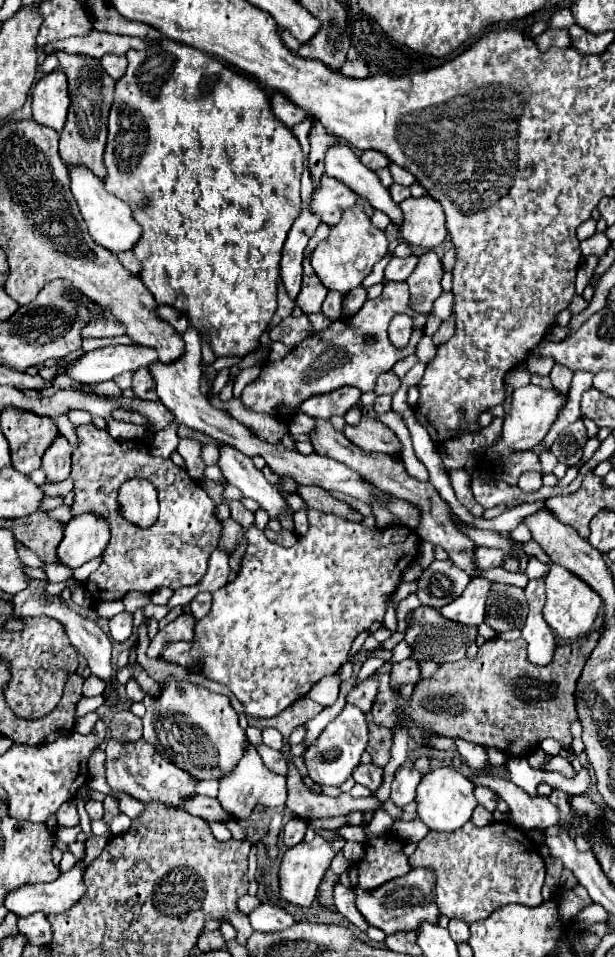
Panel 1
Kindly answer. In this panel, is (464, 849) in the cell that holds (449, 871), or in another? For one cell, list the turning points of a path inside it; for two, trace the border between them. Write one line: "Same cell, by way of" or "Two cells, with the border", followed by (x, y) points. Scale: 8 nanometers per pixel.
Same cell, by way of (463, 864)

